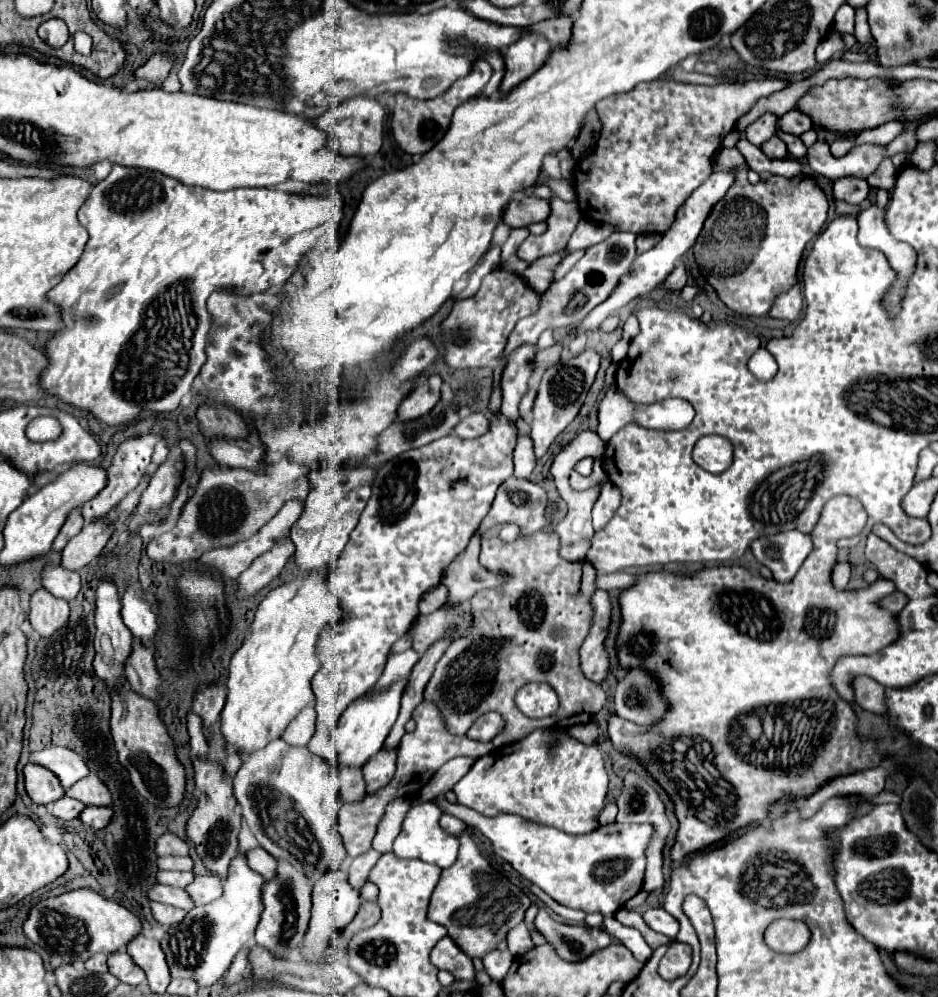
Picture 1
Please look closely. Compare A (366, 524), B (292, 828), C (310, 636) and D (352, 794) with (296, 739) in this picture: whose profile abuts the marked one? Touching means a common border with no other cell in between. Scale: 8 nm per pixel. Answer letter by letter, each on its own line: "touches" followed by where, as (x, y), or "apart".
A: touches (316, 720)
B: touches (291, 744)
C: touches (294, 717)
D: apart

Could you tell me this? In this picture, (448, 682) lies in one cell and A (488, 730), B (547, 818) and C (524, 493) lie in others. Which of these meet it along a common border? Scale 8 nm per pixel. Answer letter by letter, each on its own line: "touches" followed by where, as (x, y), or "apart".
A: touches (482, 715)
B: touches (523, 737)
C: touches (534, 532)

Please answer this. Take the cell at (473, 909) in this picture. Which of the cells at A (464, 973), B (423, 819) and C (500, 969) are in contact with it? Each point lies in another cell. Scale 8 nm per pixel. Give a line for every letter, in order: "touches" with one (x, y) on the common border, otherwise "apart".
A: touches (459, 947)
B: touches (456, 855)
C: touches (488, 952)

